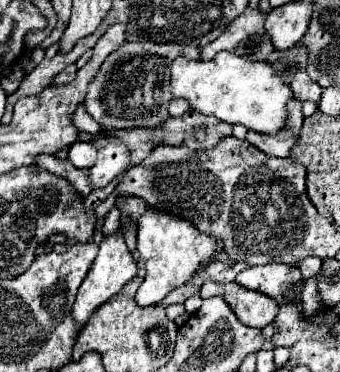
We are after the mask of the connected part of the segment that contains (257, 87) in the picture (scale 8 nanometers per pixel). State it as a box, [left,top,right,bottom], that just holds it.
[172,51,292,135]

